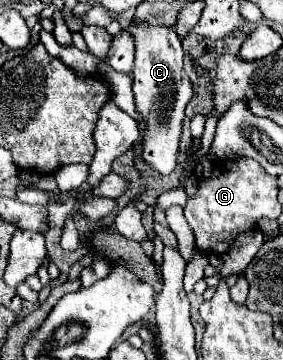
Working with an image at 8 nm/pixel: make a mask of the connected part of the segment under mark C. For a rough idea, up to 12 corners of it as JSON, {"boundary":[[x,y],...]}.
{"boundary":[[173,27],[127,29],[143,157],[169,175],[193,97]]}

